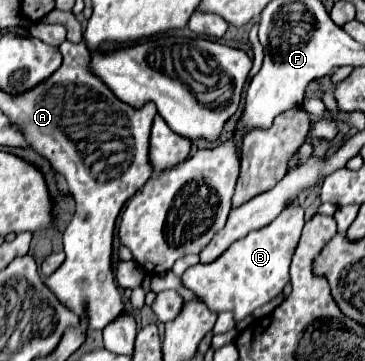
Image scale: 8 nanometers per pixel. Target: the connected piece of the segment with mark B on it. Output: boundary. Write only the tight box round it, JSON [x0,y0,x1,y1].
[180,204,304,322]

